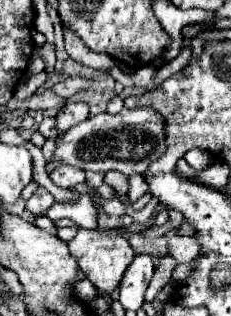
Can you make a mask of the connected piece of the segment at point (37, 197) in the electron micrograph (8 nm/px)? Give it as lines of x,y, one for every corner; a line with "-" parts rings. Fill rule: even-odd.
39,187
39,189
35,191
35,195
26,201
25,210
21,217
34,224
35,217
45,215
53,203
55,203
55,197
53,197
47,189

